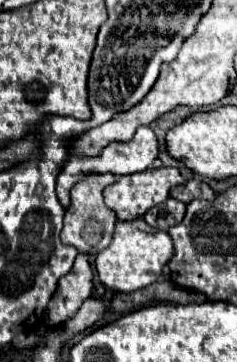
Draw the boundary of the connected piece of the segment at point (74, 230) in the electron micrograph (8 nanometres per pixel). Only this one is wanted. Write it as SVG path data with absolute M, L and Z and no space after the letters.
M89 173L85 175L85 179L77 181L71 189L71 205L65 211L65 221L63 221L63 231L61 231L61 241L75 245L81 253L87 253L91 257L95 257L101 249L105 249L111 239L113 239L113 231L115 231L115 213L103 203L103 189L107 185L111 185L115 181L115 175L107 173L107 175L95 175Z

